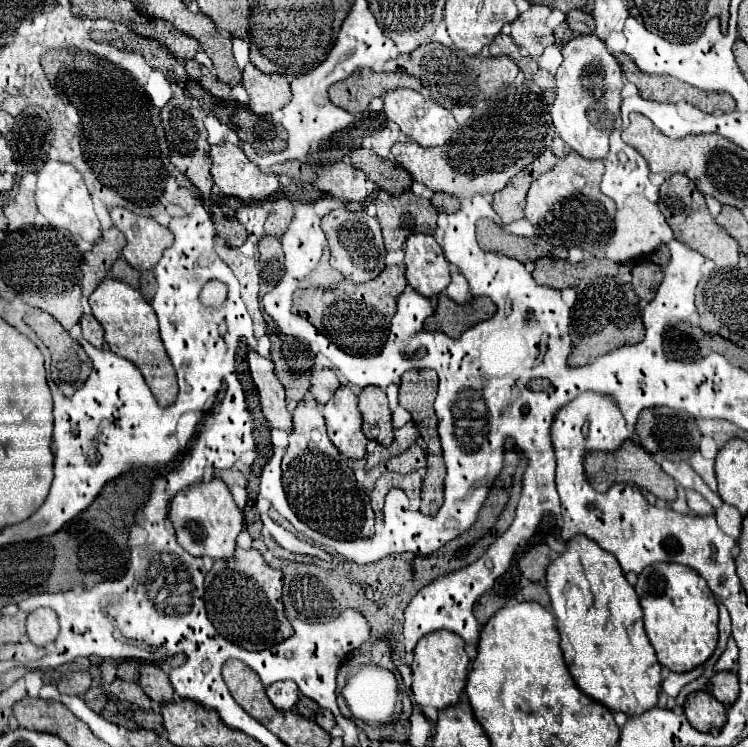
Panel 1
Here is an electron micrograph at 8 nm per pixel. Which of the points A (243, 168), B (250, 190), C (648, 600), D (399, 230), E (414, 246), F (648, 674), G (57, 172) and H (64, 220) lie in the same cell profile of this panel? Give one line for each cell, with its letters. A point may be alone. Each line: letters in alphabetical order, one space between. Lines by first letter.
A B
C
D
E
F
G H

